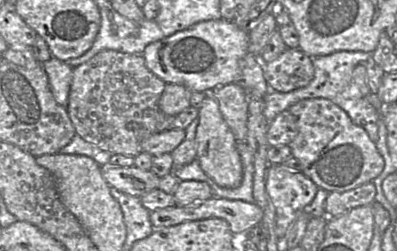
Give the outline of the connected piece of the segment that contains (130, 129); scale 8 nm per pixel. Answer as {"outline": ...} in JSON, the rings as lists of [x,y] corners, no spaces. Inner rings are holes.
{"outline":[[[102,50],[87,62],[73,68],[67,111],[77,135],[100,149],[113,154],[135,157],[142,152],[141,142],[152,134],[172,129],[184,129],[198,117],[198,109],[189,106],[176,116],[169,116],[159,108],[159,99],[166,83],[149,70],[143,53],[123,53]]]}

